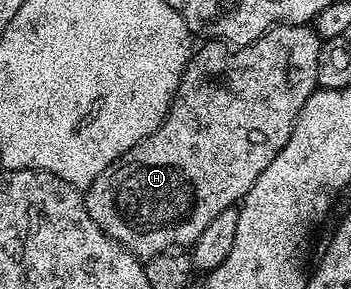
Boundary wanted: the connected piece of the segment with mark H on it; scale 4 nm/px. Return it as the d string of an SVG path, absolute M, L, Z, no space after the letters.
M279 23L277 27L261 35L256 41L249 43L247 47L237 49L221 41L203 42L203 47L199 51L197 48L191 54L190 64L187 65L186 72L182 75L178 91L174 95L172 105L162 124L151 135L144 137L144 141L132 145L132 149L128 149L128 153L112 165L108 165L108 169L104 173L100 173L100 177L96 177L96 181L92 181L90 187L85 188L84 198L88 217L92 217L92 221L96 221L96 225L100 225L100 229L105 235L115 239L121 247L128 248L131 253L143 261L151 259L153 255L161 251L189 248L200 237L200 233L204 233L206 226L212 225L212 221L216 221L216 216L219 213L224 213L224 209L235 206L250 192L256 177L260 177L260 173L264 173L264 169L268 169L268 165L272 165L272 161L276 161L276 153L280 153L280 149L284 149L284 145L288 145L296 117L300 117L300 109L304 109L304 101L308 101L310 94L319 86L317 57L320 54L322 42L323 40L319 39L318 32L314 30L313 26L305 23Z

